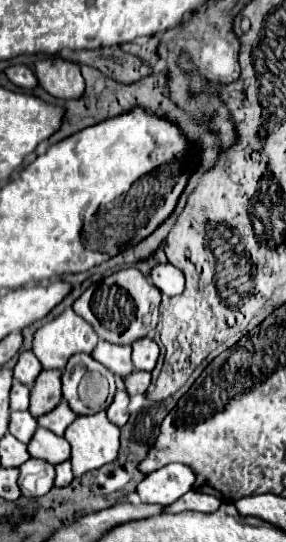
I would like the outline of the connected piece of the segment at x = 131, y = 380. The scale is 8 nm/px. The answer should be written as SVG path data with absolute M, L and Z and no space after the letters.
M134 370L134 372L128 374L128 378L124 378L122 382L124 382L126 392L128 392L130 396L134 396L134 394L144 394L144 392L148 390L148 386L150 386L150 374L148 374L148 372L138 372L138 370Z

